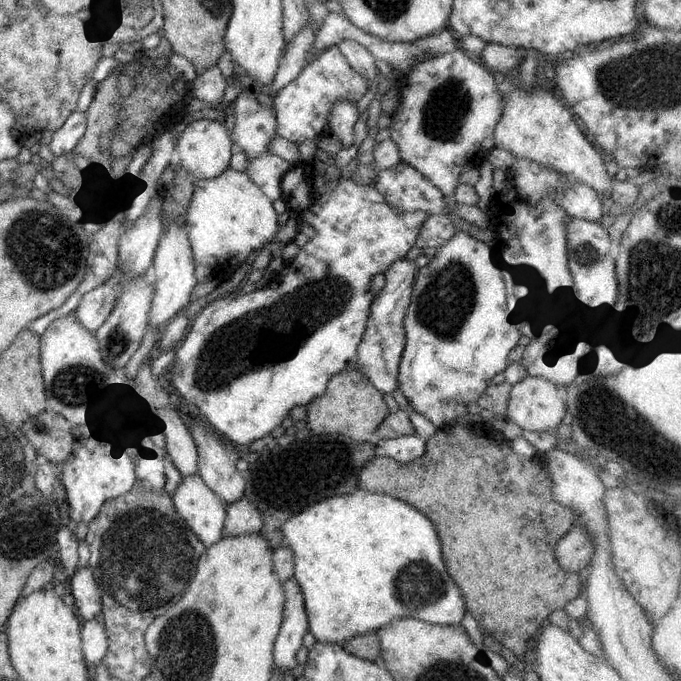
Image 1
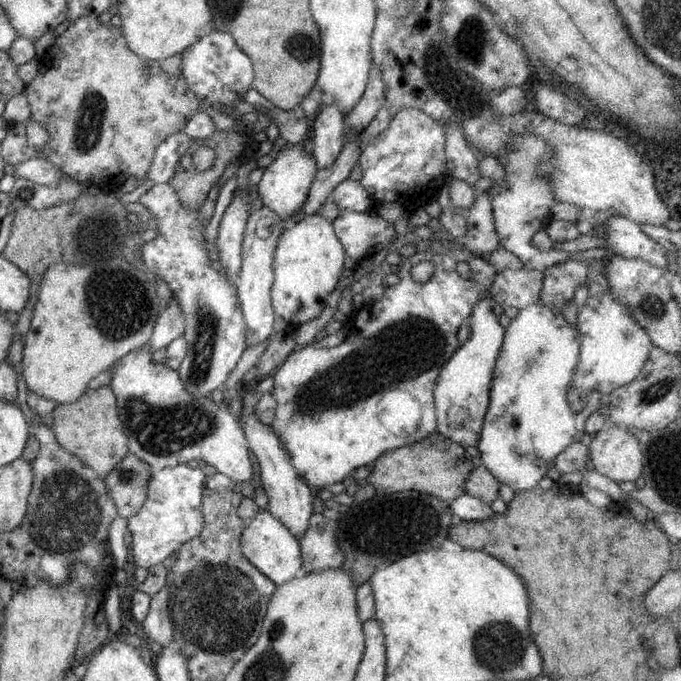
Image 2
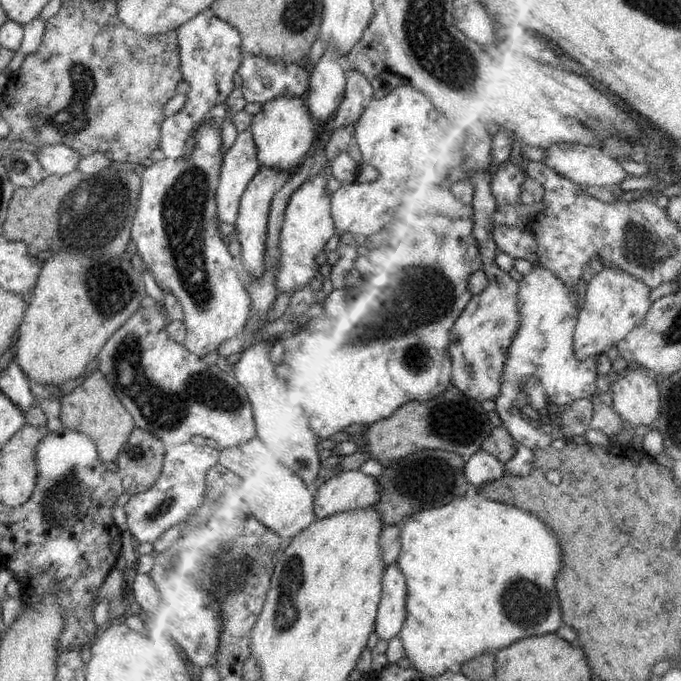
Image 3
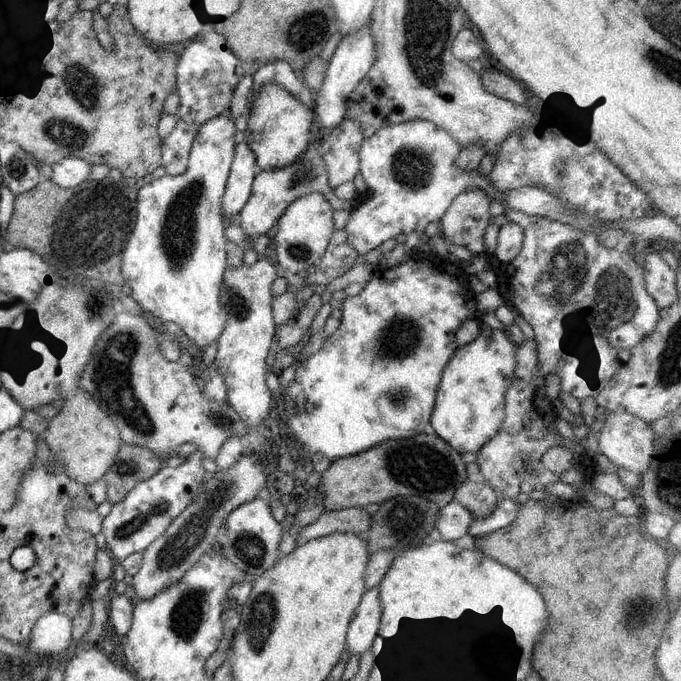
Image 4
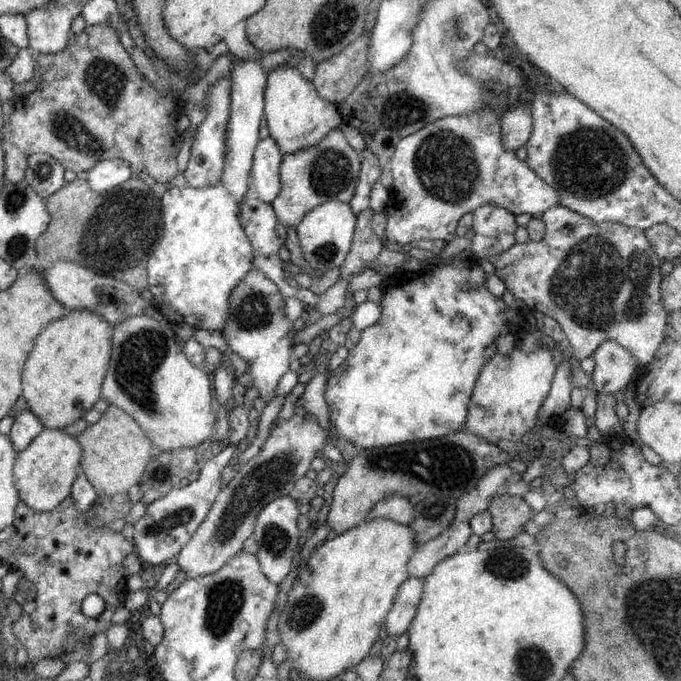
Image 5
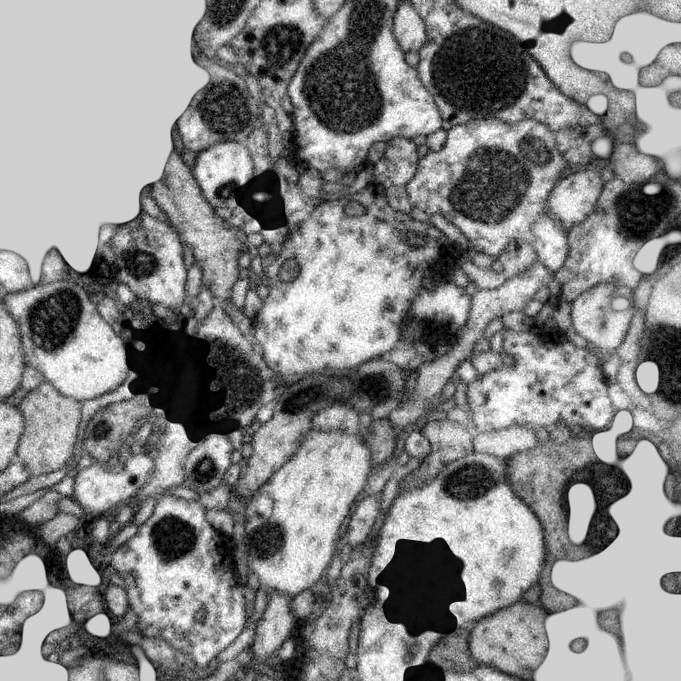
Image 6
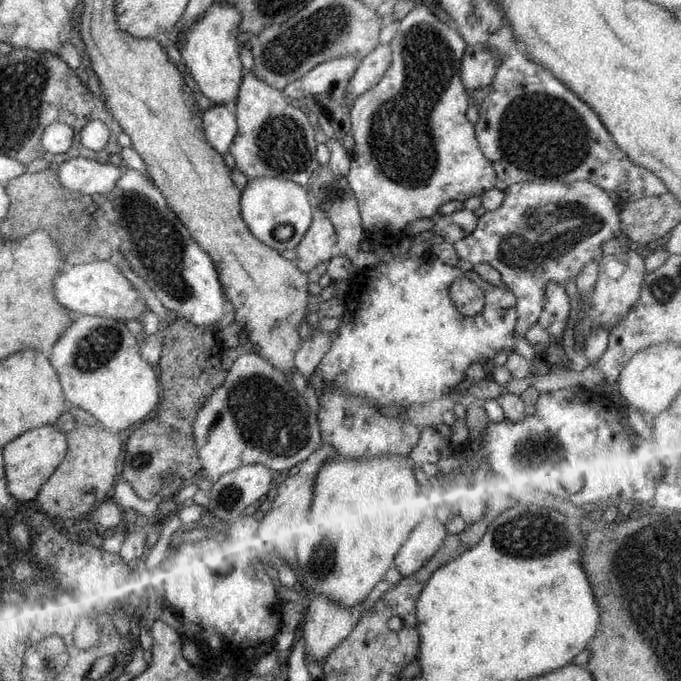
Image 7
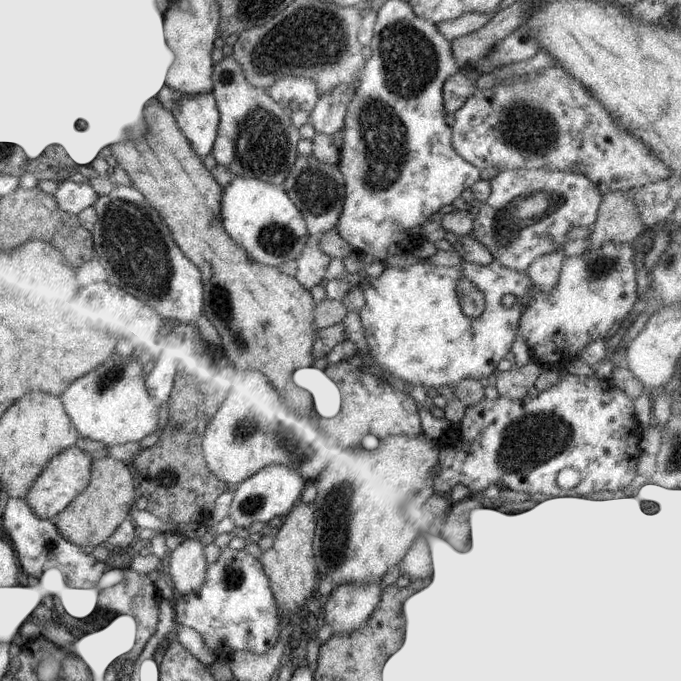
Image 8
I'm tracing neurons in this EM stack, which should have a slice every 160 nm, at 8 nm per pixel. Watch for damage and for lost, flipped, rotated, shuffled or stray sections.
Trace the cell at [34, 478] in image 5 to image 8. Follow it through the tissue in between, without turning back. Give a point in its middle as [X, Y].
[68, 472]

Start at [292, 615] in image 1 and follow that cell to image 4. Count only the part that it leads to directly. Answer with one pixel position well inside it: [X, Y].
[362, 629]

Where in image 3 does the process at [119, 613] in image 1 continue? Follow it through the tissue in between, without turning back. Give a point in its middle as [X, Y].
[234, 567]

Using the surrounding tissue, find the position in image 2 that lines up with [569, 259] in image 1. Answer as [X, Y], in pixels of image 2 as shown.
[645, 318]

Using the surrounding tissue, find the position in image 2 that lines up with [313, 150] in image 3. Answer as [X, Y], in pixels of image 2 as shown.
[322, 177]

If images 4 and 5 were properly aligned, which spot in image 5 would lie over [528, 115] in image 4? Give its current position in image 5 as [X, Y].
[549, 116]

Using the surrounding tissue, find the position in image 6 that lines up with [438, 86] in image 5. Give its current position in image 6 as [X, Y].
[316, 14]

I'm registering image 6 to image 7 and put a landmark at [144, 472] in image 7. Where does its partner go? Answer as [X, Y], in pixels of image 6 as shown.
[112, 435]

